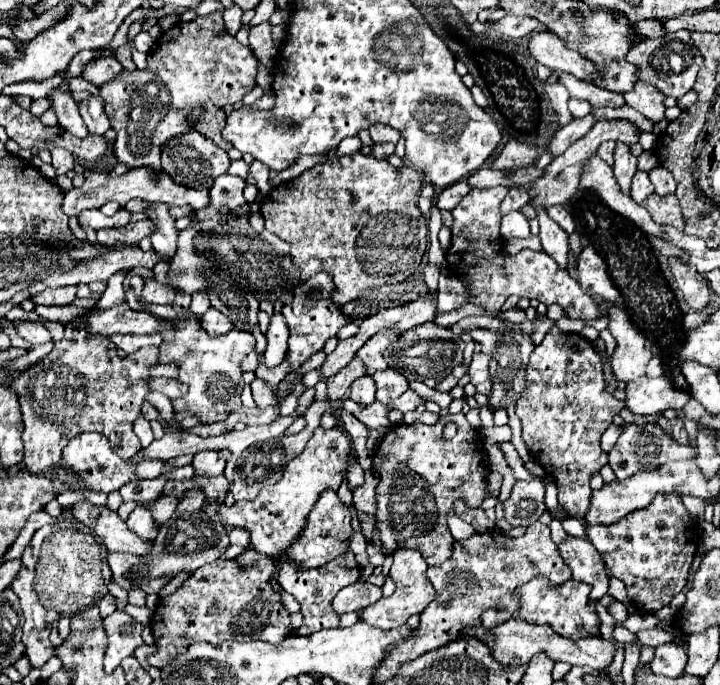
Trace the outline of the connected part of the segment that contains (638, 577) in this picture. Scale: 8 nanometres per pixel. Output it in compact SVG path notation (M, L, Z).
M674 492L656 496L648 508L630 512L610 526L588 526L586 534L604 556L610 574L626 584L630 600L644 612L656 612L668 606L688 582L696 554L696 522Z

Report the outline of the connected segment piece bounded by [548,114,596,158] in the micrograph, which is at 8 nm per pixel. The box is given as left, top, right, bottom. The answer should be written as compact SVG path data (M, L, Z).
M588 114L588 116L580 118L580 120L572 120L572 122L568 122L566 126L558 128L558 132L552 136L552 140L550 140L550 144L548 144L548 154L554 156L554 158L560 156L560 154L564 154L566 148L568 148L572 142L576 142L578 138L582 138L582 136L592 128L594 122L596 122L596 118Z

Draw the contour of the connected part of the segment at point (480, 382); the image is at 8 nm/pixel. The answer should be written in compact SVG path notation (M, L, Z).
M476 352L474 358L472 358L472 364L470 364L470 370L468 370L468 376L470 376L472 384L486 398L490 396L490 390L492 390L490 388L492 380L490 380L490 372L488 372L488 362L490 362L490 356L486 356L482 352Z

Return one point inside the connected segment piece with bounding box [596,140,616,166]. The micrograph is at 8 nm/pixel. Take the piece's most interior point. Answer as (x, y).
(606, 150)

